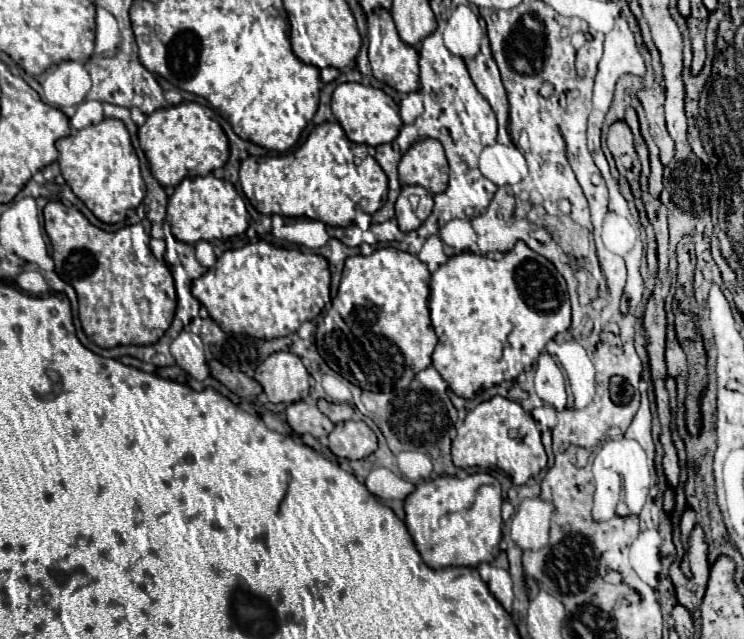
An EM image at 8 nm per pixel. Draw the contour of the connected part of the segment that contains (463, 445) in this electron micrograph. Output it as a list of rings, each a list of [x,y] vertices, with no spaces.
[[[496,395],[474,407],[466,419],[456,425],[456,431],[458,435],[452,441],[452,463],[456,467],[498,467],[512,477],[514,485],[524,485],[546,467],[546,451],[534,417],[506,397]]]

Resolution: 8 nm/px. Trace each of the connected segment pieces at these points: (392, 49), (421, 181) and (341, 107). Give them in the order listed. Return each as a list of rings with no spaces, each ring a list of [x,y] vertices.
[[[378,11],[372,13],[368,17],[368,39],[370,39],[370,47],[368,47],[368,57],[370,57],[370,67],[372,67],[372,75],[390,85],[392,89],[400,91],[400,93],[412,93],[418,91],[420,87],[420,71],[418,71],[418,51],[410,45],[406,45],[400,37],[398,31],[394,27],[392,15],[388,11]]]
[[[436,139],[414,143],[398,163],[400,183],[420,185],[430,193],[442,193],[448,185],[448,161],[444,147]]]
[[[342,83],[332,93],[332,113],[342,125],[346,137],[352,143],[366,143],[372,147],[378,147],[382,143],[390,143],[396,139],[402,119],[398,115],[398,105],[390,95],[386,95],[382,89],[364,87],[362,83]]]

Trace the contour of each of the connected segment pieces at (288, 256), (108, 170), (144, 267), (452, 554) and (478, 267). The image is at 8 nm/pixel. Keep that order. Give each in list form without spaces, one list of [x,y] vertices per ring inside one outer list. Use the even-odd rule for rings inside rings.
[[[266,241],[226,251],[212,269],[192,283],[192,295],[228,333],[276,339],[296,333],[304,321],[318,317],[331,301],[328,261],[300,249],[280,249]]]
[[[104,119],[96,125],[74,131],[72,135],[58,139],[56,149],[62,177],[72,187],[74,195],[102,223],[120,223],[124,221],[128,209],[134,209],[142,203],[146,185],[130,135],[124,123],[118,119]]]
[[[54,199],[44,207],[44,229],[52,243],[52,259],[56,263],[58,277],[70,283],[78,293],[78,317],[86,337],[92,343],[102,349],[112,349],[118,345],[152,345],[164,335],[176,309],[174,281],[168,265],[150,253],[150,235],[141,222],[116,233],[106,233],[94,227],[76,207],[66,207]]]
[[[474,473],[464,479],[442,475],[416,483],[416,489],[404,501],[404,523],[428,567],[478,567],[500,555],[502,503],[500,483],[490,473]]]
[[[522,241],[500,261],[476,253],[450,257],[432,275],[430,313],[438,335],[432,367],[462,399],[472,399],[480,389],[516,379],[550,339],[570,327],[564,277]]]

